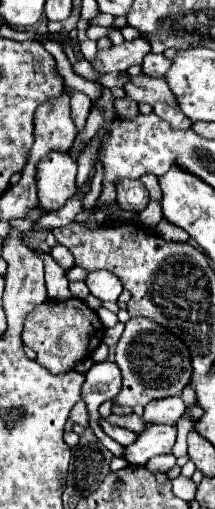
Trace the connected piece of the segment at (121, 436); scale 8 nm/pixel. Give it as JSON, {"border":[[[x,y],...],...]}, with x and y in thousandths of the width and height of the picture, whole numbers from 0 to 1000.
{"border":[[[460,821],[460,829],[451,829],[460,837],[470,837],[470,845],[498,853],[498,857],[516,857],[535,868],[553,868],[563,876],[581,876],[581,872],[609,872],[628,861],[637,861],[637,853],[628,849],[609,849],[609,845],[591,845],[591,841],[563,841],[563,837],[535,837],[535,833],[516,833],[516,829],[498,829],[488,821]]]}

